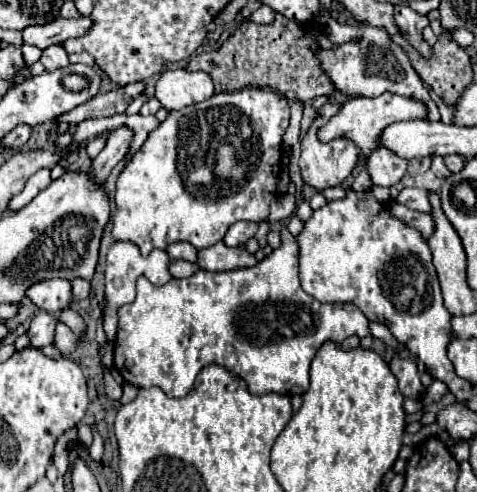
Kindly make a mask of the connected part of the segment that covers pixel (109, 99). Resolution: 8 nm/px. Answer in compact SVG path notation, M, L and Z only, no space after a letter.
M133 83L133 85L125 85L125 87L113 87L111 91L97 95L95 99L91 99L89 103L79 105L77 109L61 115L57 121L59 123L69 123L71 127L75 127L79 121L85 119L99 119L99 117L113 117L117 113L123 113L129 103L143 91L143 83Z

